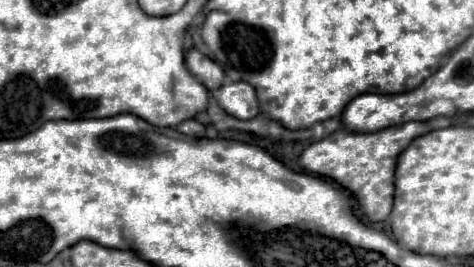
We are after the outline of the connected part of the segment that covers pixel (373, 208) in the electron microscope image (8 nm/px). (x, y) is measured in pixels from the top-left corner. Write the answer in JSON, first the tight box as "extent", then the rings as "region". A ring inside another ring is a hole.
{"extent":[298,121,428,221],"region":[[[410,121],[398,127],[388,127],[376,133],[354,133],[348,129],[338,129],[334,135],[324,137],[312,143],[298,159],[302,171],[312,175],[322,175],[334,179],[344,189],[348,189],[358,205],[360,211],[372,221],[384,221],[392,211],[392,195],[394,195],[394,167],[396,157],[408,147],[408,143],[428,131],[426,123]]]}

